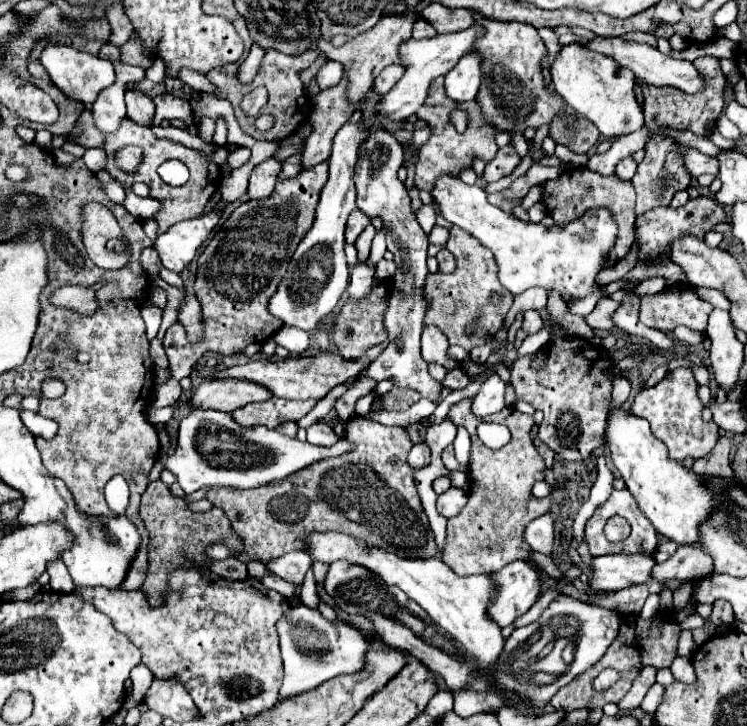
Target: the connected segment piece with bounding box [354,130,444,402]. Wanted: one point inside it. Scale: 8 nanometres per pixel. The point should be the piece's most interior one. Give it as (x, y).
(379, 193)

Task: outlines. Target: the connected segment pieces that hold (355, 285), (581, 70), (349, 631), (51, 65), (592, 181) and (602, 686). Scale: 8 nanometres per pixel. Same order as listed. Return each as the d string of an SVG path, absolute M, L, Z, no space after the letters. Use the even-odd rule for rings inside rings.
M360 262L356 266L350 268L350 284L348 284L348 292L352 298L366 298L366 292L370 292L372 288L372 278L374 278L374 264L368 262Z
M578 44L562 46L550 64L554 90L558 94L568 94L570 100L566 100L566 104L572 108L578 106L578 96L580 96L582 108L576 114L584 116L586 120L596 124L600 134L606 138L626 136L626 134L640 130L644 126L644 114L642 114L640 104L634 98L634 72L630 72L628 68L620 68L614 62L614 58L610 58L606 54L594 52L584 46L582 46L582 54L580 54L580 48L574 50L572 46L578 46ZM564 68L570 68L570 86L566 82Z
M290 600L290 612L276 622L276 630L284 660L284 684L280 688L280 698L288 698L298 692L308 692L310 688L316 688L318 684L340 674L360 672L366 664L366 652L370 644L370 636L366 632L340 620L330 622L320 614L320 610L312 610L302 602L298 604ZM300 646L332 648L332 650L320 654L320 652L304 652Z
M48 44L40 56L40 62L46 68L50 80L54 82L54 86L58 90L64 92L70 100L76 100L82 104L92 104L98 98L100 90L112 86L116 80L114 66L108 60L102 60L98 56L90 56L86 52L78 52L70 46L62 46L62 44ZM88 76L94 76L94 78L88 78ZM90 82L92 82L92 86L90 86Z
M572 168L570 172L562 172L556 180L546 180L542 188L542 202L546 206L548 216L554 218L556 224L568 224L572 220L578 220L592 208L606 208L612 212L612 218L618 224L618 238L610 252L612 262L622 260L628 254L632 240L634 240L634 188L630 182L620 180L616 176L602 176L598 172L592 172L588 168Z
M602 670L602 672L594 678L592 686L594 690L601 692L610 688L616 680L618 680L618 672L614 672L614 670Z

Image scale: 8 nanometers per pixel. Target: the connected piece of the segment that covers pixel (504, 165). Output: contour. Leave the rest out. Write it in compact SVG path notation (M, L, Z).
M508 144L508 146L500 148L500 150L496 152L494 160L490 160L490 162L486 164L482 178L490 184L490 182L496 182L496 180L500 180L500 178L504 178L504 176L510 176L510 172L518 166L518 162L520 162L520 158L518 158L514 146Z

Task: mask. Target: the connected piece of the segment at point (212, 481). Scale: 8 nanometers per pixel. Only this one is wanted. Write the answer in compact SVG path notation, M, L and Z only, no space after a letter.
M194 410L188 416L182 418L178 428L178 446L172 456L166 458L164 466L172 470L178 478L178 484L184 492L196 492L204 486L232 486L232 488L256 488L256 484L266 484L270 480L282 480L290 476L296 470L302 470L318 460L324 460L328 456L342 456L354 448L352 442L346 438L340 438L334 446L312 446L308 442L300 442L296 438L288 438L280 434L278 430L266 430L266 428L238 428L234 420L230 420L230 414L218 412L218 410Z

